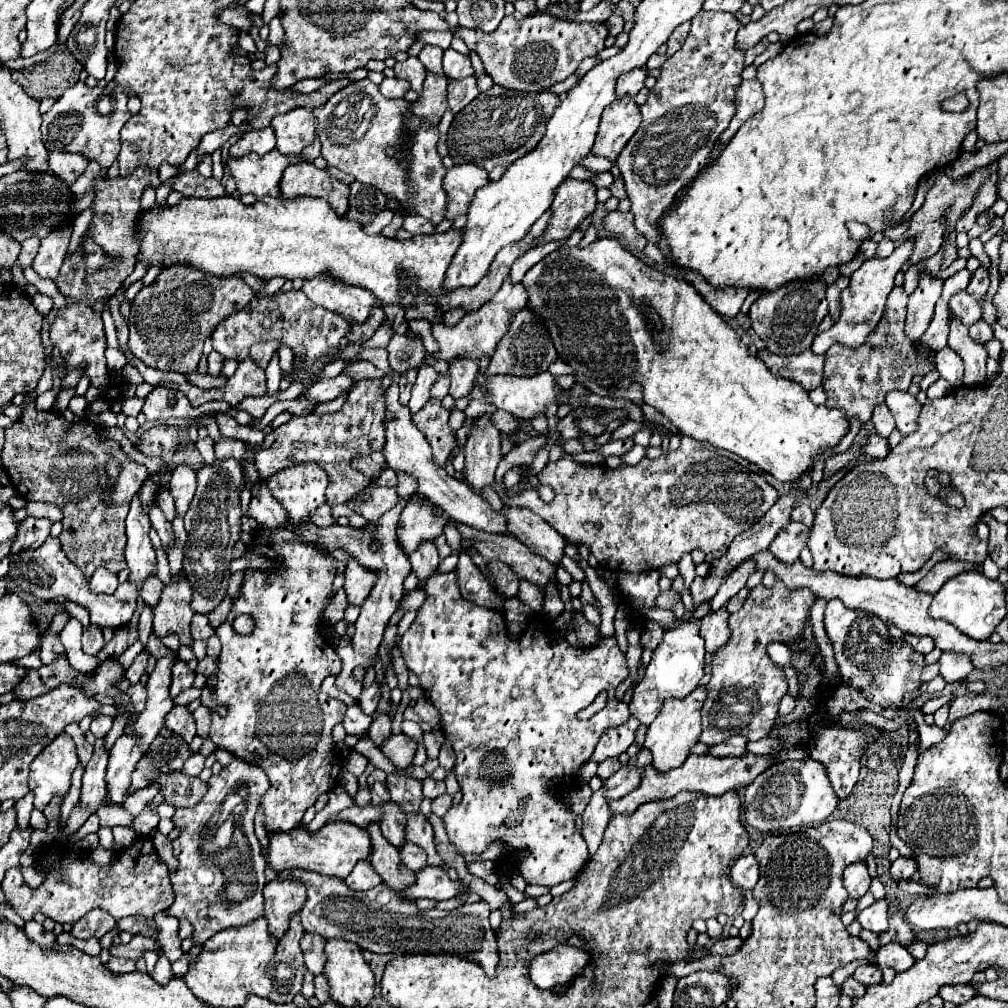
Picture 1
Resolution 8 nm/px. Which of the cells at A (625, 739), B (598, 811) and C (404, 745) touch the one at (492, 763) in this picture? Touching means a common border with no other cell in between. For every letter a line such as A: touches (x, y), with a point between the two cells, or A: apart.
A: touches (603, 732)
B: touches (586, 844)
C: apart

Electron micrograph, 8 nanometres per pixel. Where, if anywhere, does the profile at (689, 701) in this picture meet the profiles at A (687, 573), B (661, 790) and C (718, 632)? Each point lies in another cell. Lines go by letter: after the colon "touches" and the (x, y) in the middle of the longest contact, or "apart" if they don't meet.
A: apart
B: touches (670, 769)
C: apart

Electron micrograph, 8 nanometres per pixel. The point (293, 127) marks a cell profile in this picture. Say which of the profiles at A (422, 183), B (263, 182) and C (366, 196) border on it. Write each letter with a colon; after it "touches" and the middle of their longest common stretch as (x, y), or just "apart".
A: touches (315, 127)
B: touches (286, 154)
C: apart

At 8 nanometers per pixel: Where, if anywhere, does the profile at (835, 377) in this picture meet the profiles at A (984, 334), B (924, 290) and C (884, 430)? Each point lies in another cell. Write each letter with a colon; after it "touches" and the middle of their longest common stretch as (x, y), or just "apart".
A: apart
B: touches (904, 324)
C: touches (874, 408)

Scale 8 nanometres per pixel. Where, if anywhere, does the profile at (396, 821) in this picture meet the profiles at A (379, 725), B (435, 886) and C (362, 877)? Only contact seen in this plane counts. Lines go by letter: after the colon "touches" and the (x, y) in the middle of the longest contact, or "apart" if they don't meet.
A: apart
B: apart
C: apart

